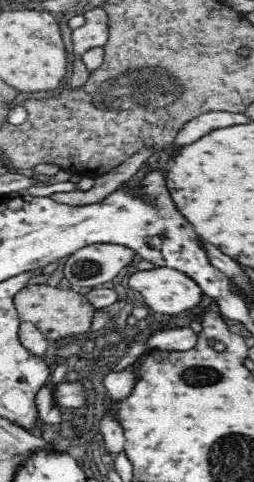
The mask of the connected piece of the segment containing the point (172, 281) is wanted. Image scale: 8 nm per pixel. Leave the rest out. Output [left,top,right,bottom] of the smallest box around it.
[129,266,201,313]

